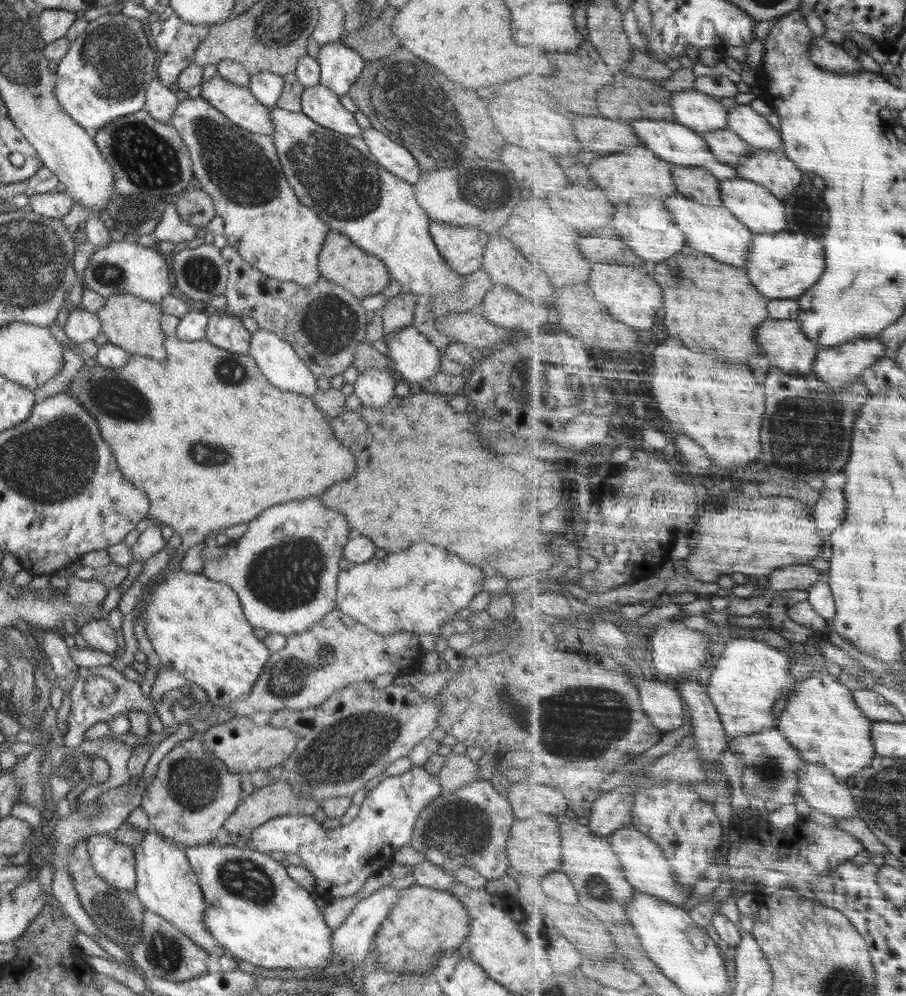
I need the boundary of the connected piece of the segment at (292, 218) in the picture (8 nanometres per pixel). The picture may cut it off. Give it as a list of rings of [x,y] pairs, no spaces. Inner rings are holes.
[[[202,96],[180,101],[169,124],[188,146],[193,175],[200,181],[201,189],[210,195],[214,211],[224,221],[223,234],[228,238],[228,245],[236,248],[238,254],[256,270],[276,280],[310,286],[321,278],[318,254],[330,228],[308,205],[300,203],[294,194],[294,189],[284,177],[273,138],[236,126]]]

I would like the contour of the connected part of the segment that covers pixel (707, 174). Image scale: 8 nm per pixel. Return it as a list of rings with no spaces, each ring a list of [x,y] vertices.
[[[703,166],[675,168],[674,181],[680,193],[708,206],[722,206],[722,179]]]

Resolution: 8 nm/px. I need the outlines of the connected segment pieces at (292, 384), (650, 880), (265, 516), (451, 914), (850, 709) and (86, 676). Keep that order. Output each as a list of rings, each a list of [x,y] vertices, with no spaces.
[[[258,329],[256,332],[253,332],[247,354],[254,358],[260,371],[275,388],[310,397],[319,390],[316,384],[317,377],[302,362],[292,345],[276,336],[276,334],[264,329]]]
[[[632,824],[628,828],[622,828],[616,834],[612,834],[610,840],[624,864],[628,881],[638,891],[652,894],[652,896],[656,896],[660,900],[666,900],[666,902],[677,908],[686,910],[690,910],[693,904],[696,903],[695,899],[691,896],[693,893],[692,889],[679,885],[679,880],[677,880],[679,876],[677,876],[675,866],[673,866],[673,863],[667,857],[667,852],[651,836],[648,836]]]
[[[296,500],[264,510],[256,520],[248,524],[247,531],[228,546],[228,550],[218,560],[205,559],[201,574],[210,580],[226,583],[238,595],[246,621],[252,628],[264,628],[267,633],[278,633],[287,637],[304,632],[324,615],[335,608],[338,562],[343,558],[343,548],[350,538],[348,520],[344,514],[326,508],[320,500]]]
[[[410,885],[400,890],[400,900],[388,917],[382,920],[376,934],[376,960],[384,963],[384,968],[401,976],[410,973],[432,974],[432,963],[438,953],[457,949],[470,932],[468,910],[462,901],[452,893],[427,886]]]
[[[818,671],[816,676],[800,682],[777,727],[788,735],[792,745],[799,748],[807,761],[828,766],[843,783],[872,766],[878,756],[874,744],[874,720],[860,708],[854,692],[832,673]]]
[[[110,665],[84,668],[78,666],[78,682],[74,684],[71,694],[71,711],[67,718],[69,731],[66,733],[65,746],[72,753],[81,750],[84,740],[84,732],[98,721],[109,721],[116,714],[127,714],[130,710],[146,712],[149,716],[156,714],[153,699],[146,697],[142,693],[140,682],[128,680],[122,672],[114,669]]]

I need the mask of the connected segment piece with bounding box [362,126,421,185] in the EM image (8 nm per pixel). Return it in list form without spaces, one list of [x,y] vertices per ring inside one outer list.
[[[372,126],[362,128],[362,139],[366,141],[369,151],[382,168],[411,185],[420,180],[421,169],[418,162],[406,148]]]

